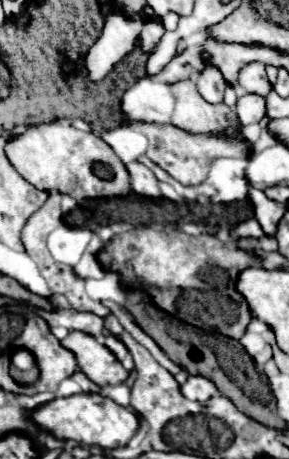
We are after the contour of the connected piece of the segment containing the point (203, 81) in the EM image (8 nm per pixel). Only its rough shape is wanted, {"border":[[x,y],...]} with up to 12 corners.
{"border":[[208,63],[194,75],[198,93],[208,103],[222,103],[226,81]]}

